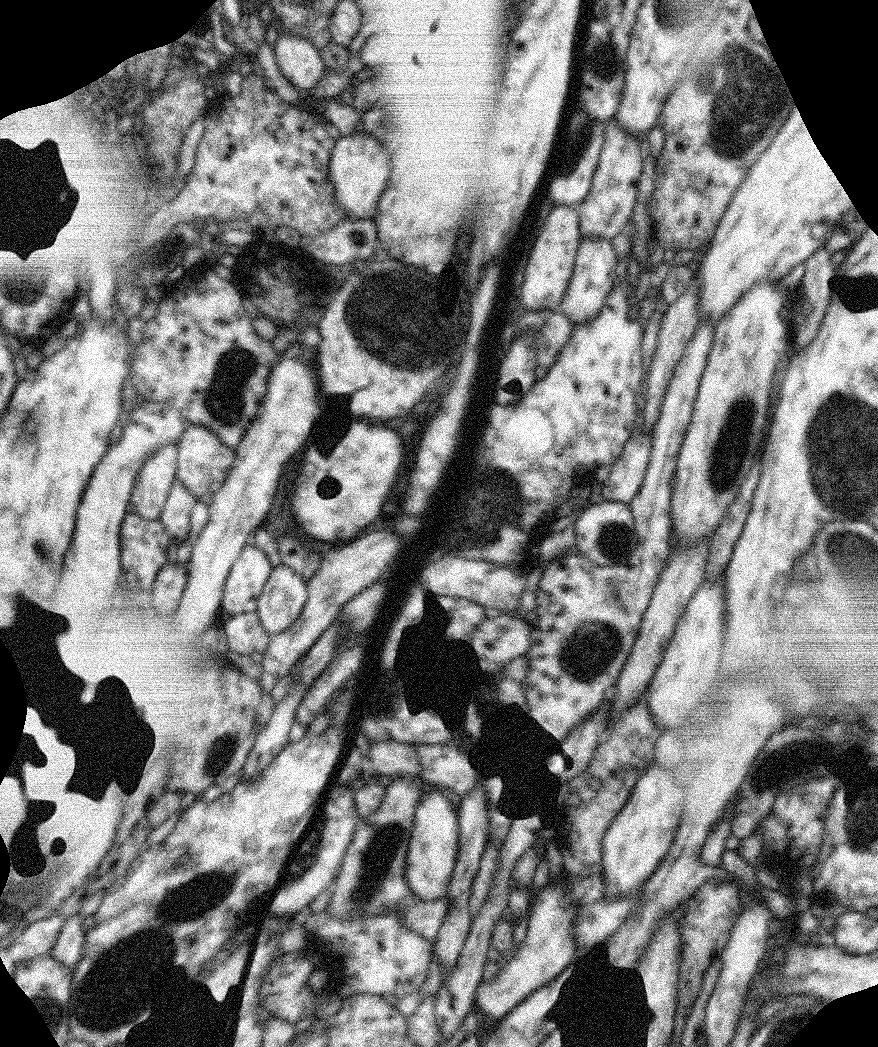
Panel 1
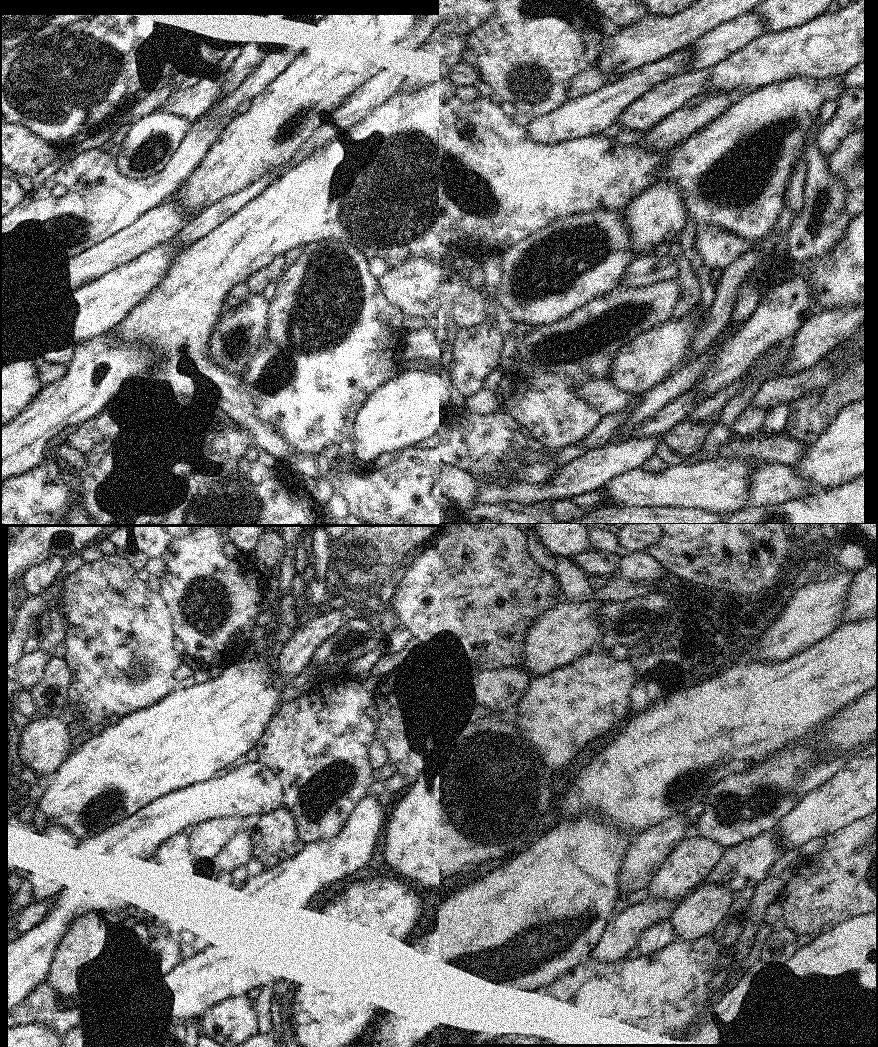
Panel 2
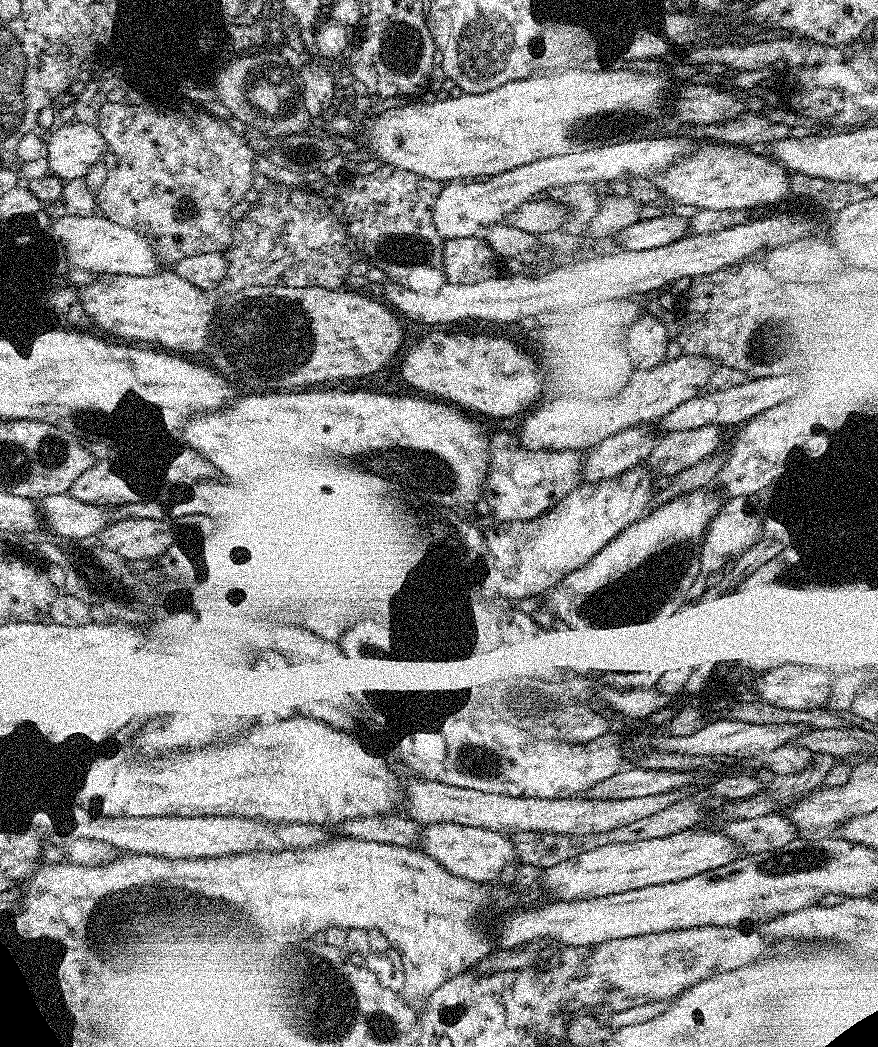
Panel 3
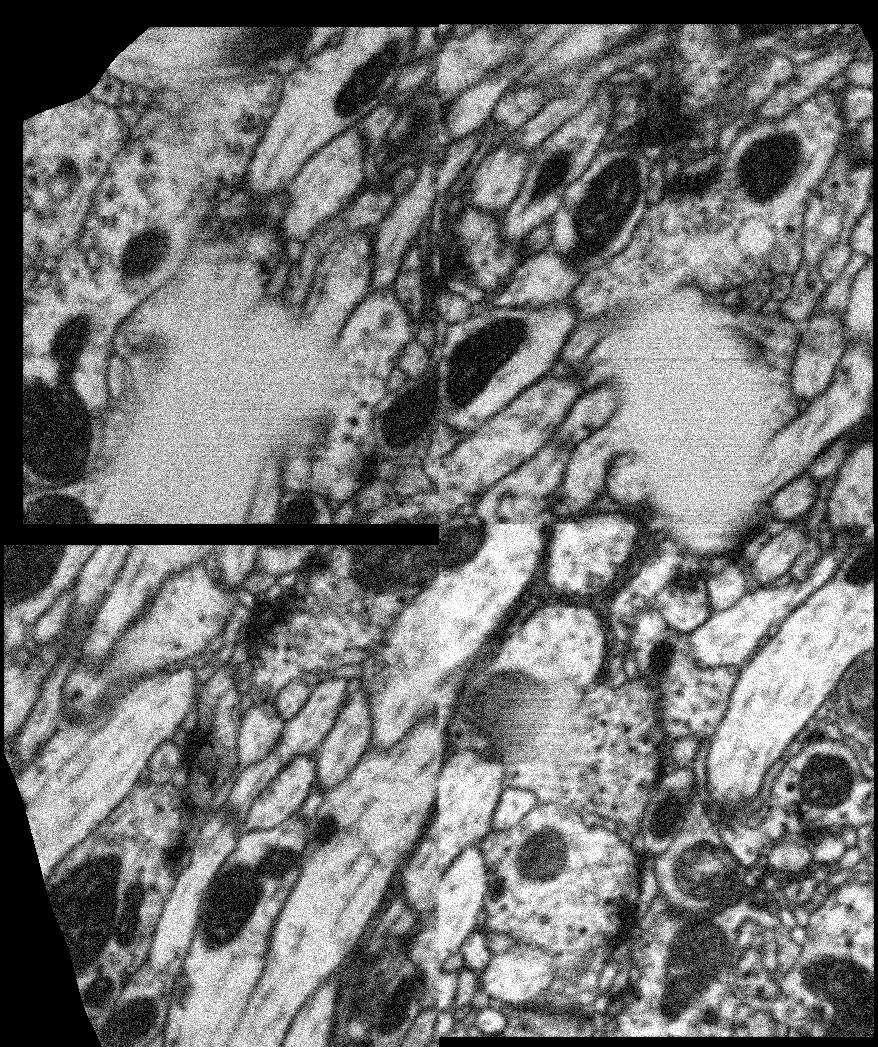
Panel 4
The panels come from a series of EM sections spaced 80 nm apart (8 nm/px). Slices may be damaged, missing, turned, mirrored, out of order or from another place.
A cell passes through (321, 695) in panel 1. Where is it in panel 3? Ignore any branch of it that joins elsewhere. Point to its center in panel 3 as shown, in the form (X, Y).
(674, 453)

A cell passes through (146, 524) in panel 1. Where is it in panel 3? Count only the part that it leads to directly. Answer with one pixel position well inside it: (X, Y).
(579, 196)

